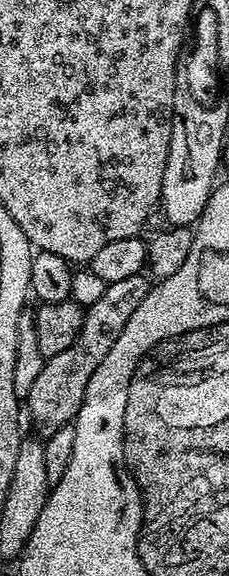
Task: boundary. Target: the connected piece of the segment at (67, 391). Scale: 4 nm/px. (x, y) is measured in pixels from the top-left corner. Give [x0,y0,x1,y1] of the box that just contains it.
[27,273,151,439]

